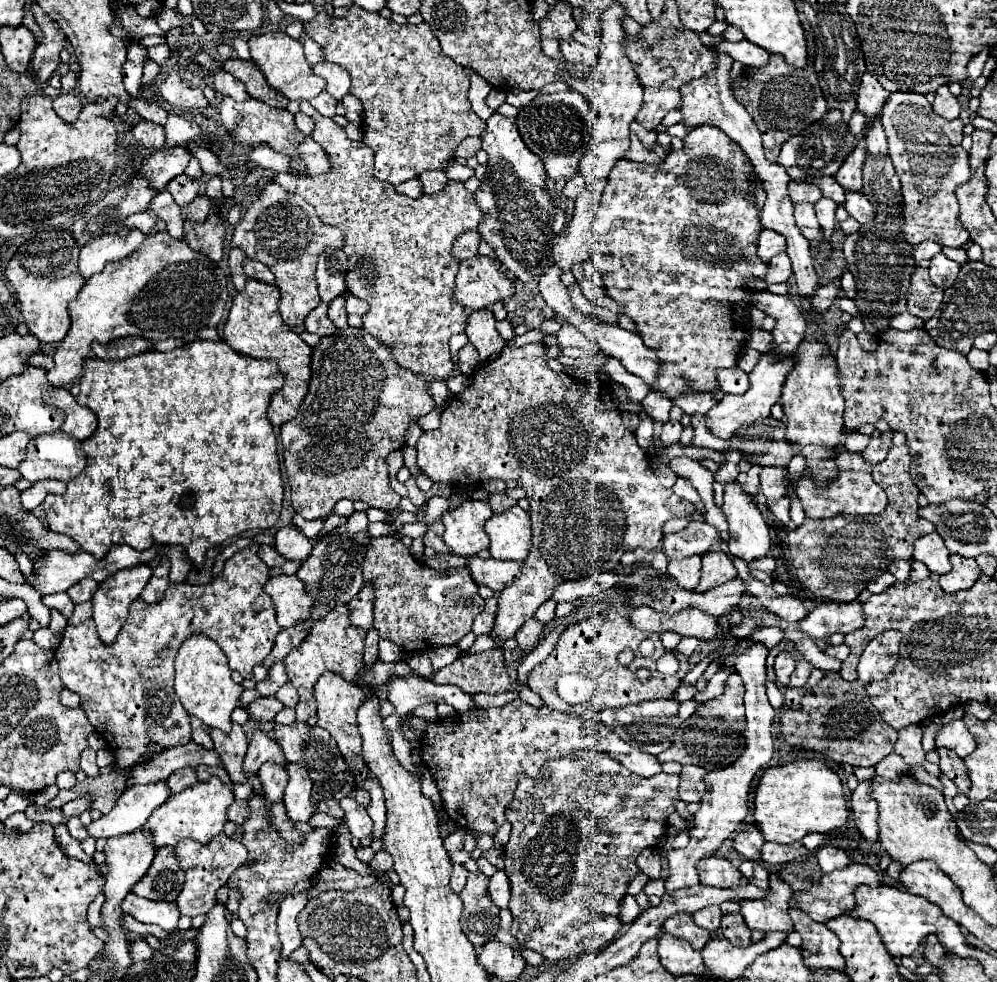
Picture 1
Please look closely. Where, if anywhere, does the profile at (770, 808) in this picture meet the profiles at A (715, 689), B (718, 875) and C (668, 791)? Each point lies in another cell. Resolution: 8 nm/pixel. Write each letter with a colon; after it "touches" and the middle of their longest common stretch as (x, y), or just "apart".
A: apart
B: apart
C: apart

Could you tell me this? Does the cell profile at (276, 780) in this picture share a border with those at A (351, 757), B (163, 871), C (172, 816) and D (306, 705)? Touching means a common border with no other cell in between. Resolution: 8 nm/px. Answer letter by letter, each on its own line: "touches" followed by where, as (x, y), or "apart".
A: apart
B: apart
C: apart
D: apart

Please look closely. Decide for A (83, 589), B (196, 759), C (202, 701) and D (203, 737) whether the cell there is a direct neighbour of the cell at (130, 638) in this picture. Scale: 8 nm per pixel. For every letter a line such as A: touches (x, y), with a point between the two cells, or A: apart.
A: apart
B: touches (175, 745)
C: touches (176, 656)
D: touches (191, 728)

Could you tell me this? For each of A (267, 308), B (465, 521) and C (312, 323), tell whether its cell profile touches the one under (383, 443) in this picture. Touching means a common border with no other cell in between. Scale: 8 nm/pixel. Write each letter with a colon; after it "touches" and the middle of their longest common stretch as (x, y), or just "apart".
A: touches (305, 393)
B: apart
C: touches (330, 335)

